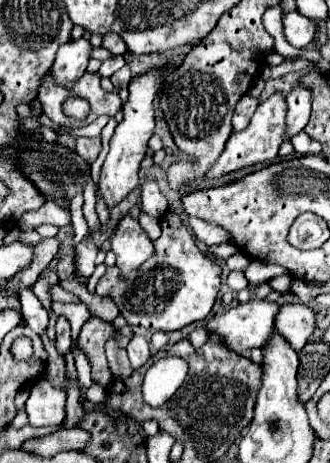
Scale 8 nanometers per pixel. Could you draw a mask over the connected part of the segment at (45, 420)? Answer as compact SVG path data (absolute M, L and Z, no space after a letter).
M39 380L25 402L29 426L57 426L65 418L65 390L53 386L49 380Z

